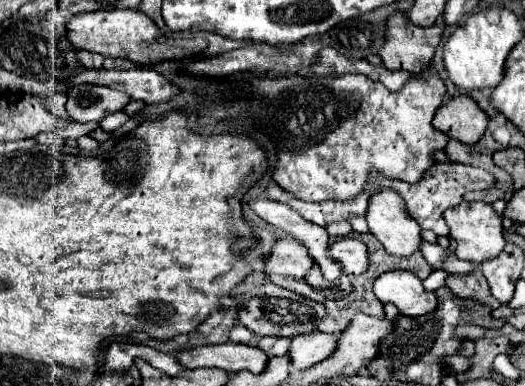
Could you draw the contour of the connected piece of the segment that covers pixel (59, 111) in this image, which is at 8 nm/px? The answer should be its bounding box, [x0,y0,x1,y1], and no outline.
[45,90,74,122]

